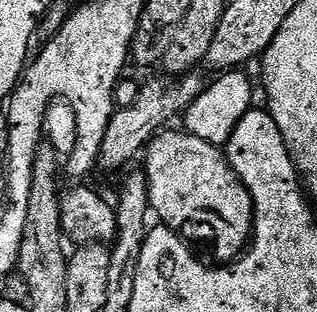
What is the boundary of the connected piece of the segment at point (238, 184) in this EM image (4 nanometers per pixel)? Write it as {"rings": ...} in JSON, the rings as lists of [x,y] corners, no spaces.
{"rings":[[[168,128],[163,132],[156,135],[146,147],[146,158],[148,154],[148,167],[146,167],[146,173],[148,175],[148,205],[151,213],[156,214],[161,223],[173,230],[176,234],[183,236],[189,243],[197,244],[196,242],[212,242],[212,246],[216,249],[215,261],[220,264],[227,264],[229,262],[236,261],[245,250],[248,249],[248,243],[252,240],[252,197],[247,188],[242,184],[239,173],[233,170],[230,163],[228,163],[227,153],[221,147],[214,144],[206,144],[206,140],[198,140],[198,136],[185,132],[183,129]]]}

